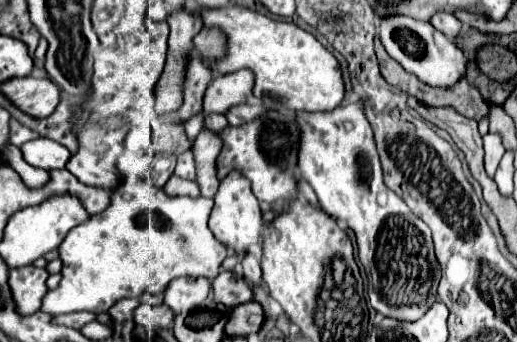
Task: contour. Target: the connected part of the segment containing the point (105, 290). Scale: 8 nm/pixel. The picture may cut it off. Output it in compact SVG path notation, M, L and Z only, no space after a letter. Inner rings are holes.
M129 179L113 189L111 205L85 221L79 227L73 227L65 241L59 247L59 255L63 261L61 283L55 291L49 291L43 299L41 311L61 315L73 311L91 311L91 313L107 313L115 301L137 297L143 293L163 295L165 285L173 281L173 277L207 277L215 279L221 271L221 263L227 257L225 245L213 237L207 227L209 213L213 207L213 199L205 197L169 197L163 189L153 187L147 179Z

